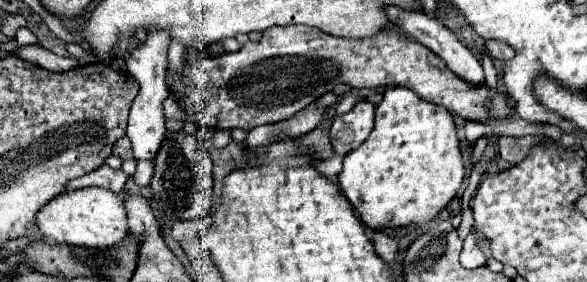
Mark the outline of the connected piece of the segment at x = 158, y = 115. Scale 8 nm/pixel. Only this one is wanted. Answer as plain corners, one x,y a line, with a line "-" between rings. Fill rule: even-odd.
167,31
147,33
147,41
139,45
129,59
125,59
127,69
131,77
139,83
139,97
133,101
129,111
129,125
127,125
127,137
133,145
135,159
153,159
157,155
157,149
161,147
165,139
165,121
163,121
163,109
161,103
169,95
169,87
165,83
165,71
167,71
167,47
169,47
169,35

